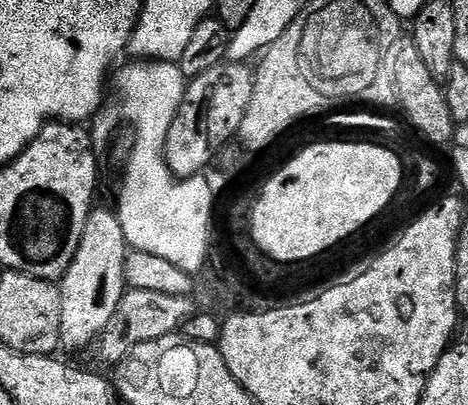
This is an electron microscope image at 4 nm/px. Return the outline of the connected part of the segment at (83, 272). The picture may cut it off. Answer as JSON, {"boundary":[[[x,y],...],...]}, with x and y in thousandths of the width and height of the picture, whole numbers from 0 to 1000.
{"boundary":[[[194,516],[188,553],[179,553],[179,583],[171,583],[171,612],[162,612],[162,632],[145,672],[128,689],[128,830],[139,862],[175,864],[182,854],[199,857],[218,822],[235,807],[239,780],[248,780],[248,760],[256,760],[256,741],[274,714],[265,681],[274,625],[265,563],[241,516],[209,516]]]}

